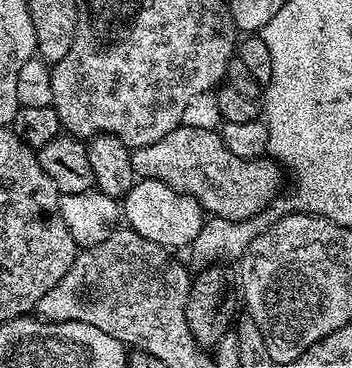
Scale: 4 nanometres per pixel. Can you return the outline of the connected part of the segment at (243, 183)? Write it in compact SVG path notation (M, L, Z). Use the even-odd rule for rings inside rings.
M175 127L162 141L142 145L132 151L132 164L140 179L153 179L170 185L181 195L199 201L209 216L235 221L254 217L267 210L281 194L282 168L273 158L234 157L222 141L219 130Z

